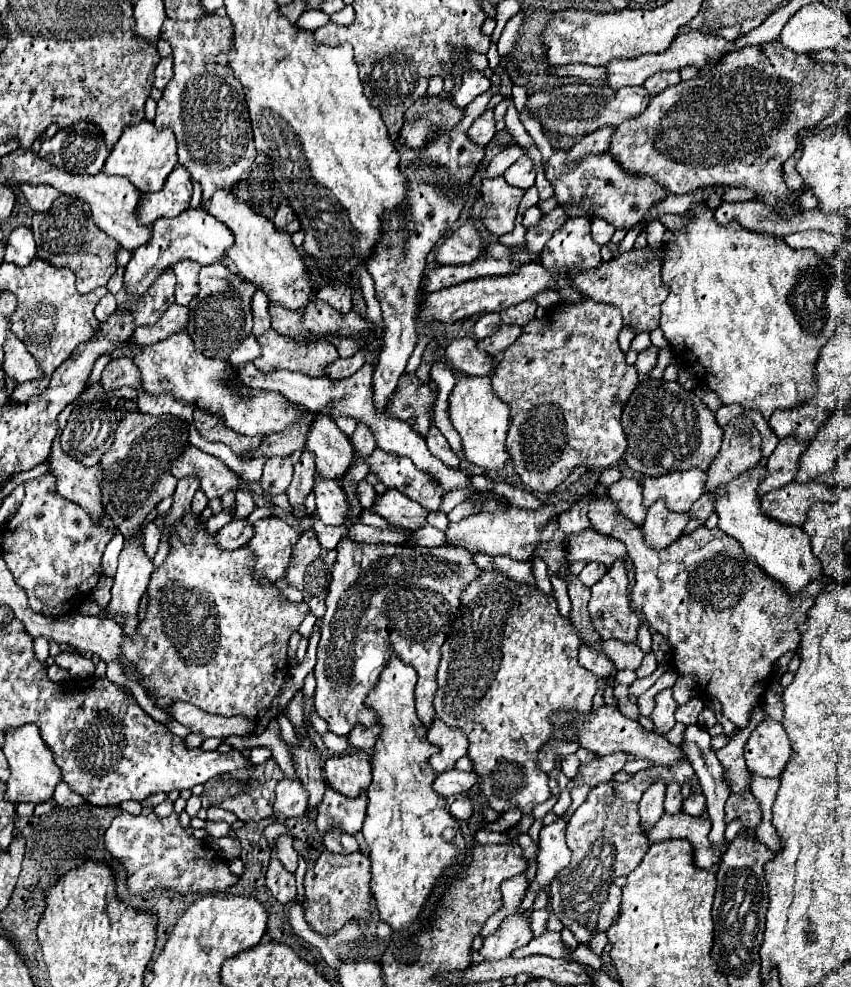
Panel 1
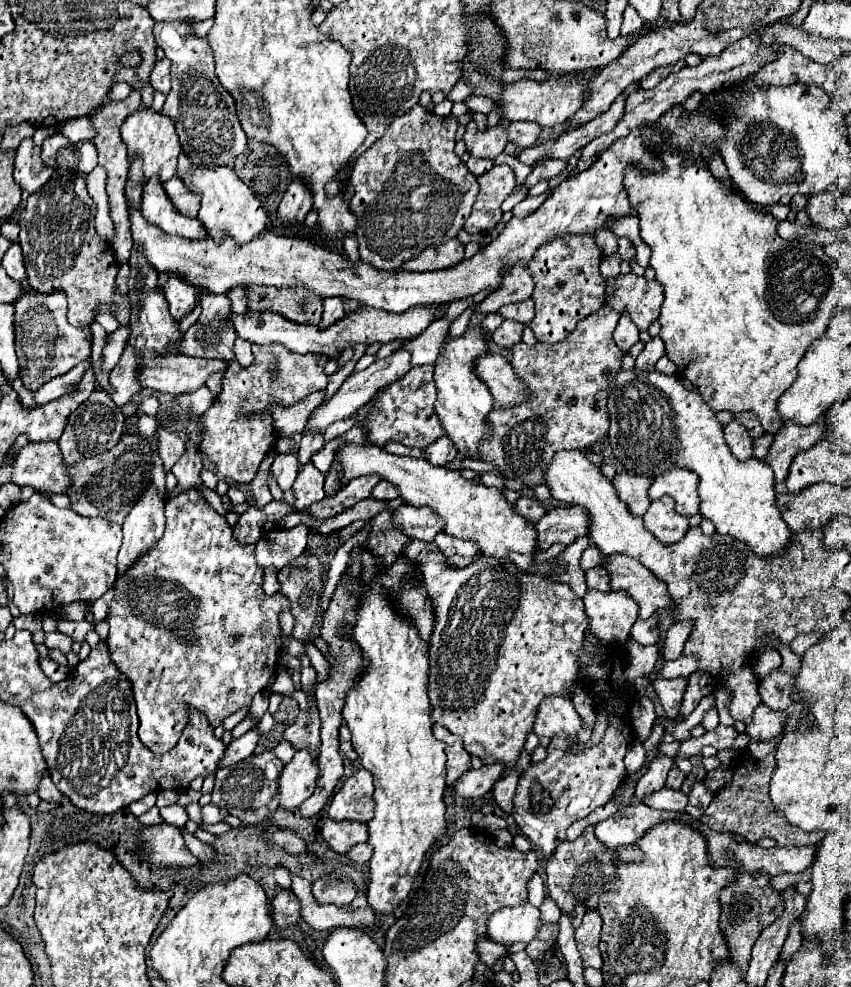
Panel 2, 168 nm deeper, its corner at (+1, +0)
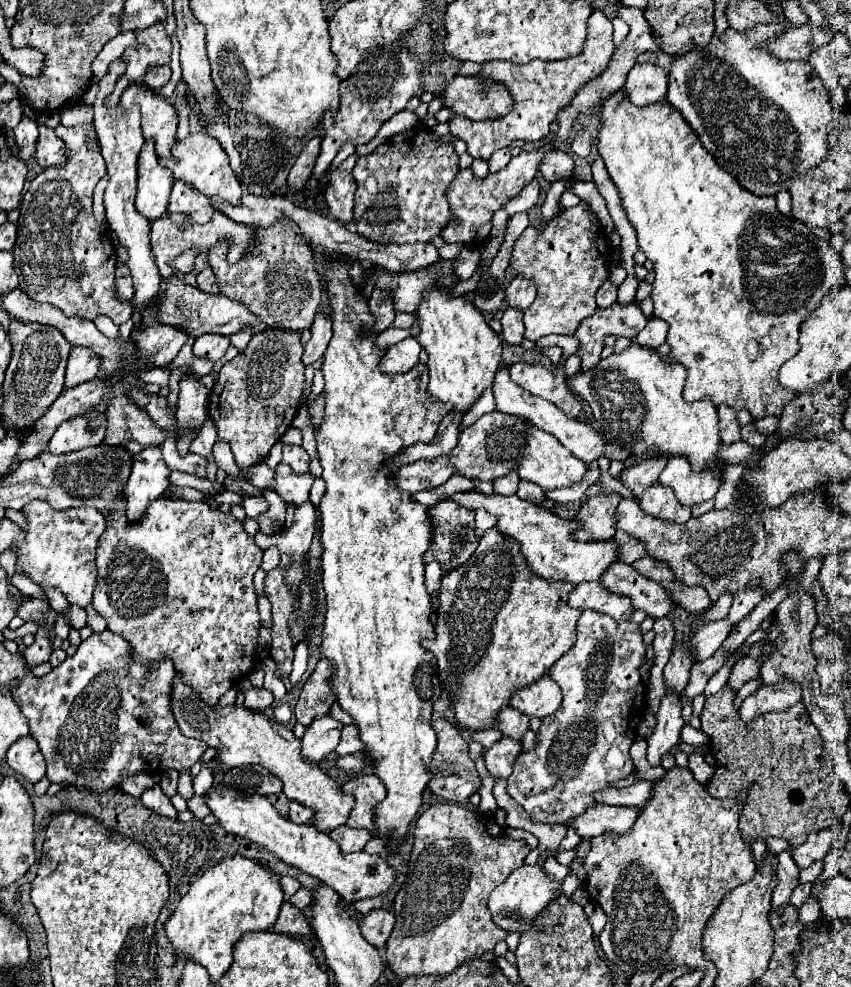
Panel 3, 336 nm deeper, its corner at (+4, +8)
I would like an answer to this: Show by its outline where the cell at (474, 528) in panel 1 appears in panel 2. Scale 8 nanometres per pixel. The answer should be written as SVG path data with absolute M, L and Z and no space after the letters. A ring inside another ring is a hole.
M566 506L546 512L546 516L534 522L538 530L538 546L546 550L554 542L564 546L572 544L578 536L588 536L590 516L582 506Z

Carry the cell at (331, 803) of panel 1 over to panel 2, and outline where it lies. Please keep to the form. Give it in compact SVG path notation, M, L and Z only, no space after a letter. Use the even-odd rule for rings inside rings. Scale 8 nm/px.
M326 818L322 836L336 854L346 854L352 846L368 840L368 828L358 822L334 822Z

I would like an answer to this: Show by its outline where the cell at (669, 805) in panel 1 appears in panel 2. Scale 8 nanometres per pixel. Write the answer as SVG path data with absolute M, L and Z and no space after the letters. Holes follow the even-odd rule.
M672 766L672 770L668 772L668 780L666 780L666 786L670 786L670 788L674 788L674 790L680 790L680 786L682 786L682 782L684 782L684 774L678 770L678 766Z

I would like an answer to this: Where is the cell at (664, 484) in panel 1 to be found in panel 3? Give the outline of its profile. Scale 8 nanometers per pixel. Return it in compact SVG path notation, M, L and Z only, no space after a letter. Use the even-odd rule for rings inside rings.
M673 456L667 460L659 482L673 488L677 500L683 506L695 506L711 500L721 486L721 482L711 472L693 472L689 462L681 456Z

